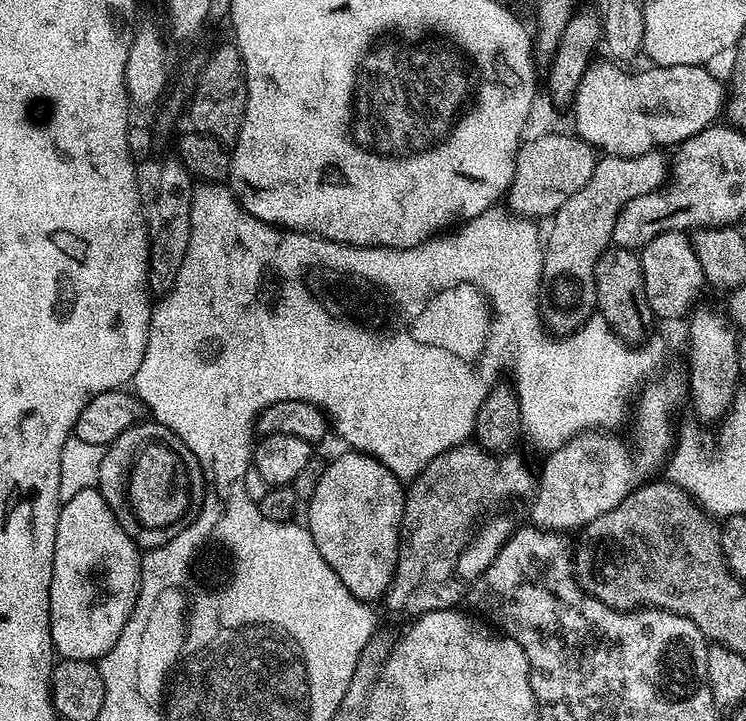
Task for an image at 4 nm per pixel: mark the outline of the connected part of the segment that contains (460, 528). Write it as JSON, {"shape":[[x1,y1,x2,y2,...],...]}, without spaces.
{"shape":[[459,444,438,454,407,485,396,575,386,593,392,612,409,612,409,617,415,618,424,612,455,609,462,600,462,584,454,575,456,562,483,512,507,496,527,497,533,491,534,472,524,465,522,457,499,456,479,446,468,447]]}

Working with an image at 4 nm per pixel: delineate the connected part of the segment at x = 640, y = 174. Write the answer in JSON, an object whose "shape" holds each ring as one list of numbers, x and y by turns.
{"shape":[[653,150,642,154,641,156,610,156,607,154,601,155,597,159,594,166,594,174,590,174,590,182,586,182,586,186,582,186,582,190,578,190,578,194,574,194,571,198,566,198,566,202,562,202,562,206,557,210,556,215,551,217,550,224,552,229,546,232,546,239,543,241,544,245,544,265,542,266,542,274,540,279,542,281,542,295,540,297,540,318,549,333,555,334,560,338,567,338,580,329,587,320,592,319,594,313,597,311,596,307,596,259,602,255,612,244,612,231,614,230,614,222,618,222,618,214,630,201,638,198,647,192,653,192,655,188,661,187,666,180,666,156,660,150]]}

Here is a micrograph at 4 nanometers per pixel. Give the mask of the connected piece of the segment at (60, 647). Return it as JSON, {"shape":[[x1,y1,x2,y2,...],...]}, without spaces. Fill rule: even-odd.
{"shape":[[99,487,82,490,78,494,74,494,74,498,61,503,60,513,58,514,58,530,54,538,54,570,50,582,50,634,52,635,52,647,57,657,65,660,90,660,96,662,110,651,114,646,114,642,118,642,118,634,122,634,122,626,126,626,126,622,136,605,136,595,140,593,141,555,141,549,130,538,130,534,126,534,126,530,122,530,118,518,114,518,106,498,102,498]]}

